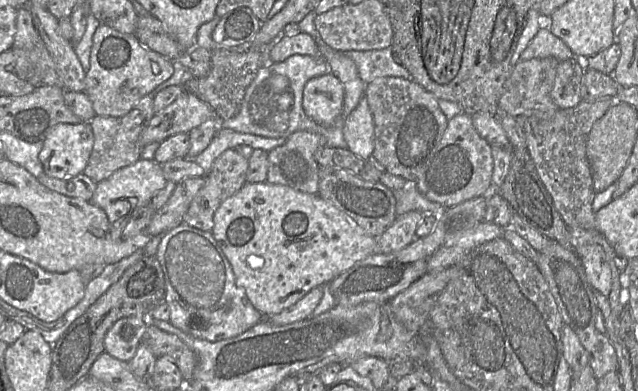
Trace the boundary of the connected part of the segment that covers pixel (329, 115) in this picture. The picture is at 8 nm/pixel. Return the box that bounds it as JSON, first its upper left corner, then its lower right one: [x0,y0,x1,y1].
[303,72,344,126]

